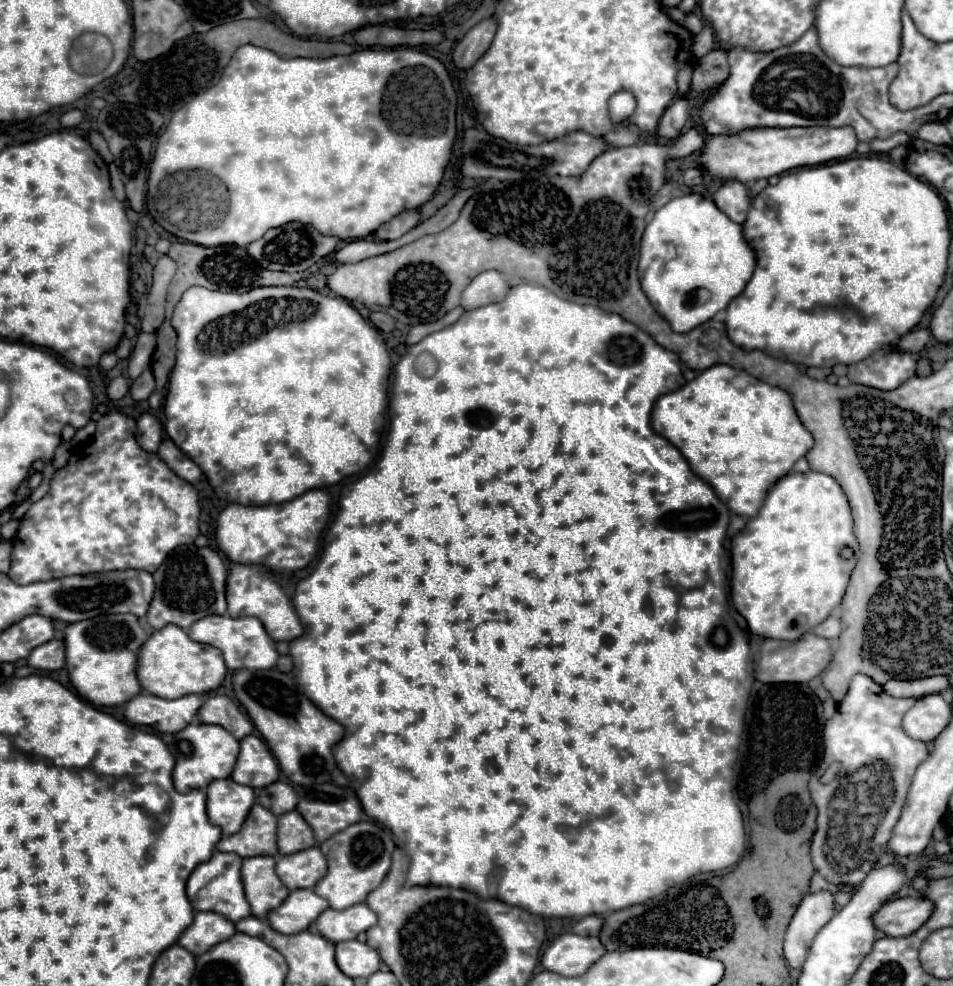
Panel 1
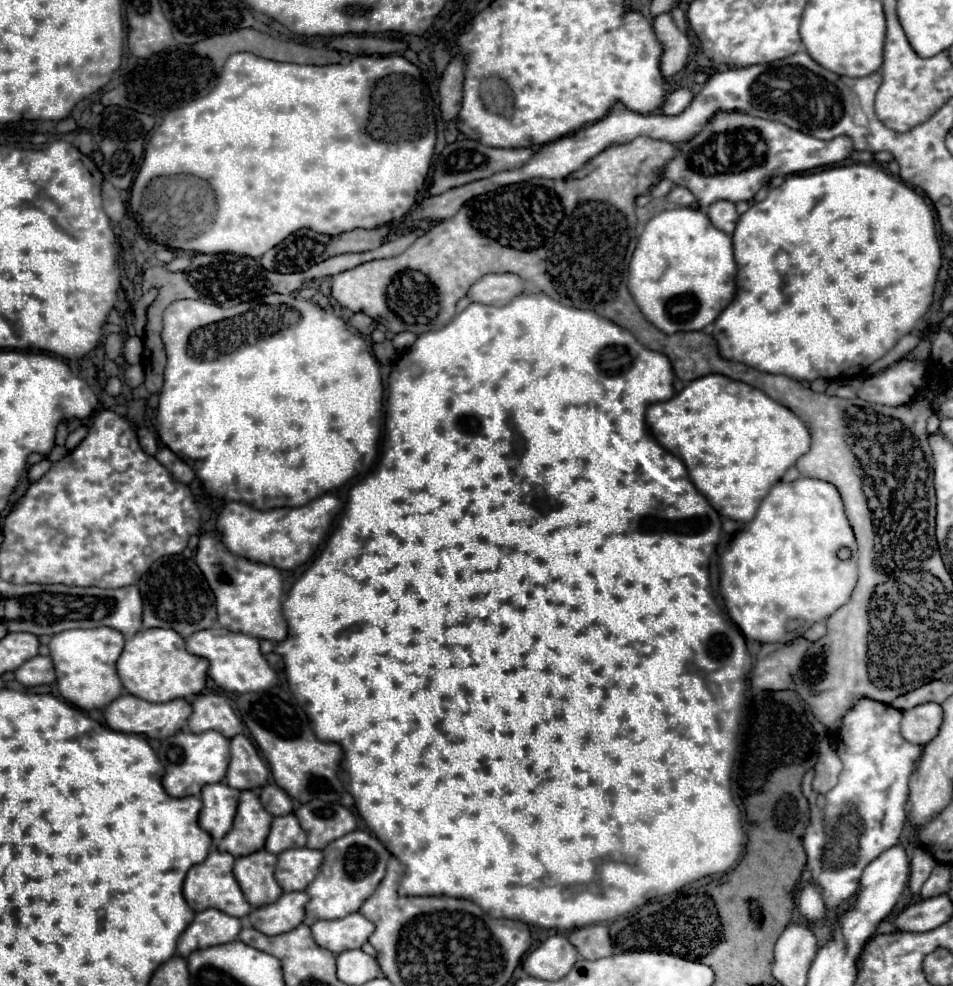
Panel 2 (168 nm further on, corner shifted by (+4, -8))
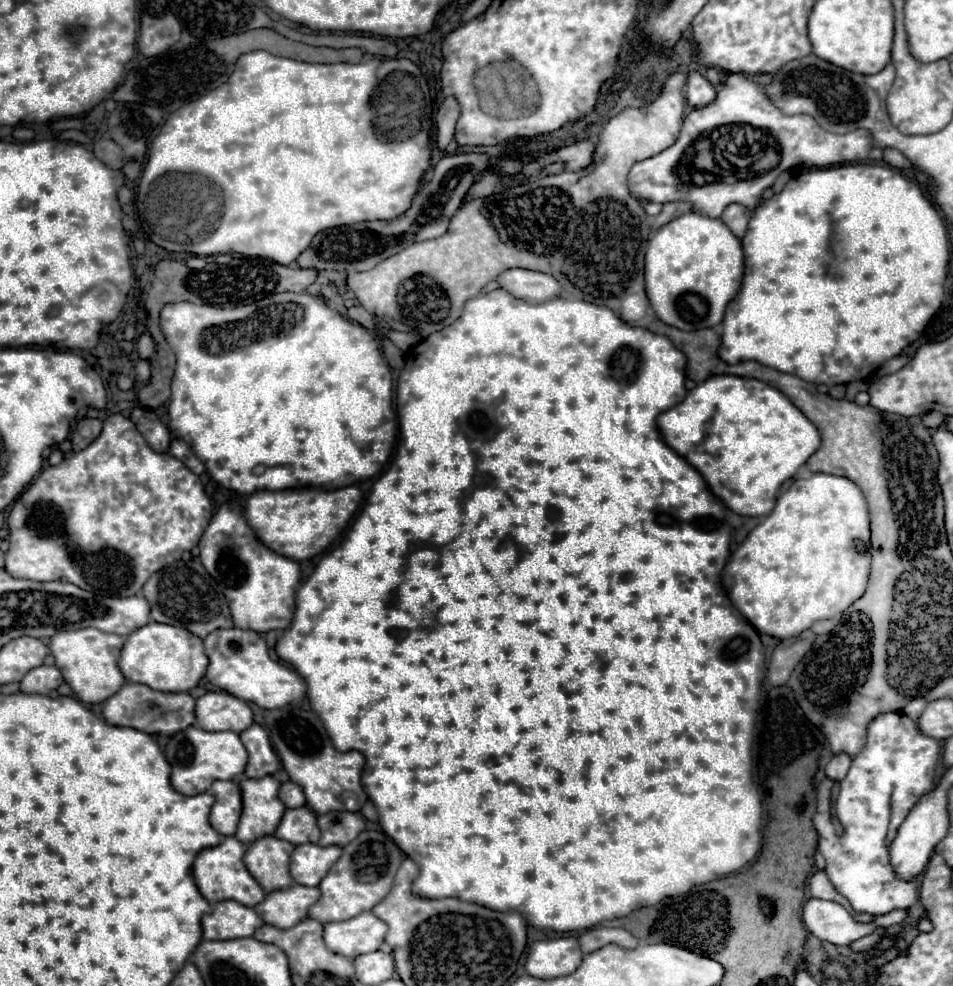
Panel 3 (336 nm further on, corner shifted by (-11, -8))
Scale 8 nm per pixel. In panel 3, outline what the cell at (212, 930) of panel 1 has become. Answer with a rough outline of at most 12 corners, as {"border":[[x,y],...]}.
{"border":[[237,900],[203,916],[205,940],[253,936],[263,924]]}

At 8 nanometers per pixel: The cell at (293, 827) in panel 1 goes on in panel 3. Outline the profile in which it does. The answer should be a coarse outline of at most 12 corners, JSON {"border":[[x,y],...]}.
{"border":[[285,810],[275,836],[291,844],[319,842],[317,814]]}

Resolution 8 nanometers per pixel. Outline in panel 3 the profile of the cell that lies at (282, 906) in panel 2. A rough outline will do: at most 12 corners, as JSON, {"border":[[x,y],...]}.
{"border":[[295,884],[255,906],[265,924],[291,928],[307,918],[319,888]]}

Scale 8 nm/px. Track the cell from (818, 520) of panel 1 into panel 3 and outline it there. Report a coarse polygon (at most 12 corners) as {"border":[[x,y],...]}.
{"border":[[843,476],[793,480],[721,574],[761,634],[845,612],[869,510]]}

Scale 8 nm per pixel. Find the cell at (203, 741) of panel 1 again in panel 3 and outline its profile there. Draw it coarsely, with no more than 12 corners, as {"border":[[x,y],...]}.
{"border":[[237,732],[171,736],[171,784],[185,796],[243,774]]}

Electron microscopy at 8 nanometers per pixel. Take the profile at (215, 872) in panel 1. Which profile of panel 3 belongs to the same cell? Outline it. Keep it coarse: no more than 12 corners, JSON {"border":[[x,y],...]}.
{"border":[[225,836],[197,854],[193,876],[209,904],[255,906],[265,890]]}

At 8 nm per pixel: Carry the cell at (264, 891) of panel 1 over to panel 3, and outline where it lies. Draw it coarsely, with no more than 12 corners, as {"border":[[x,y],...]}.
{"border":[[275,836],[249,844],[243,862],[265,892],[293,884],[295,846]]}

